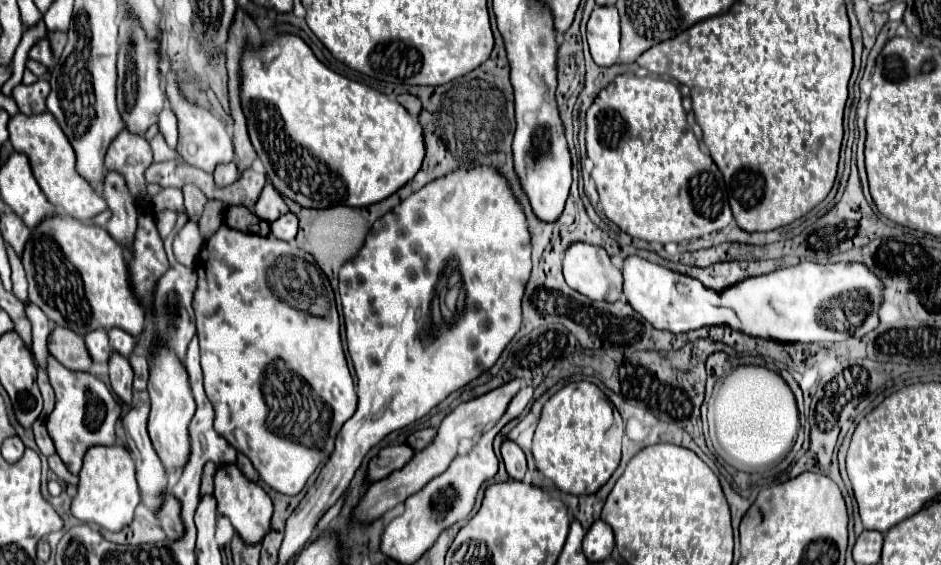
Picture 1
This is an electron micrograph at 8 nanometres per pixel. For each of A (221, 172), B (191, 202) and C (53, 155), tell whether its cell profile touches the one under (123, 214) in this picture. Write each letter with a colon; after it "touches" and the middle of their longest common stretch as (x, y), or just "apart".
A: apart
B: apart
C: touches (105, 202)

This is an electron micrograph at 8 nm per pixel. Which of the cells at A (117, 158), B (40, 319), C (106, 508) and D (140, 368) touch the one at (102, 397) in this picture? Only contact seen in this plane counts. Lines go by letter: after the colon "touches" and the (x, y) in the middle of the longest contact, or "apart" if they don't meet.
A: apart
B: touches (45, 361)
C: touches (82, 458)
D: apart

